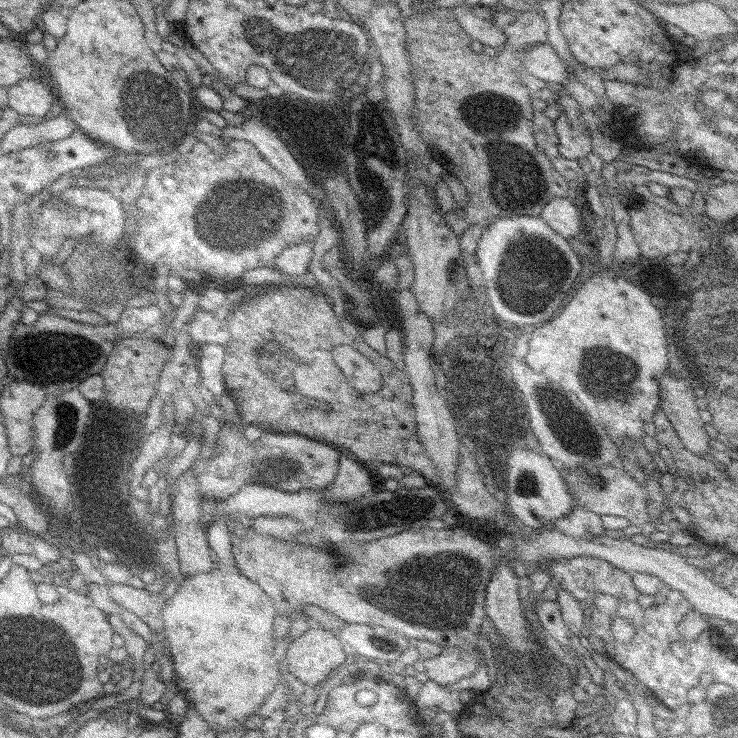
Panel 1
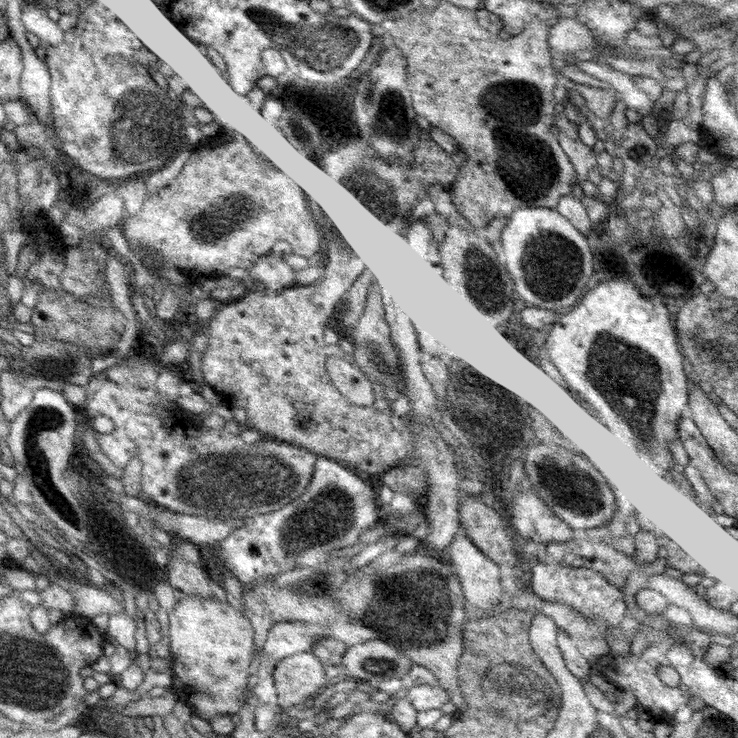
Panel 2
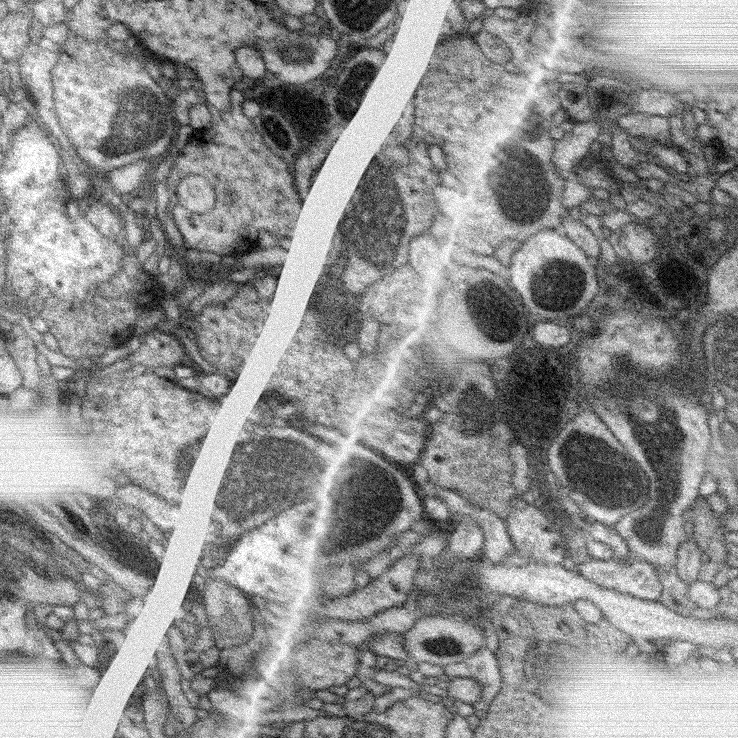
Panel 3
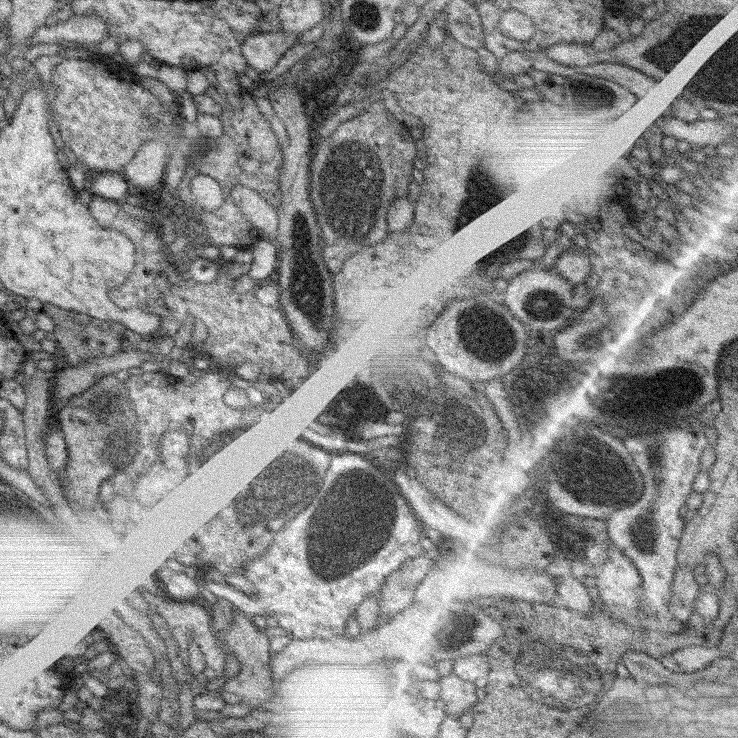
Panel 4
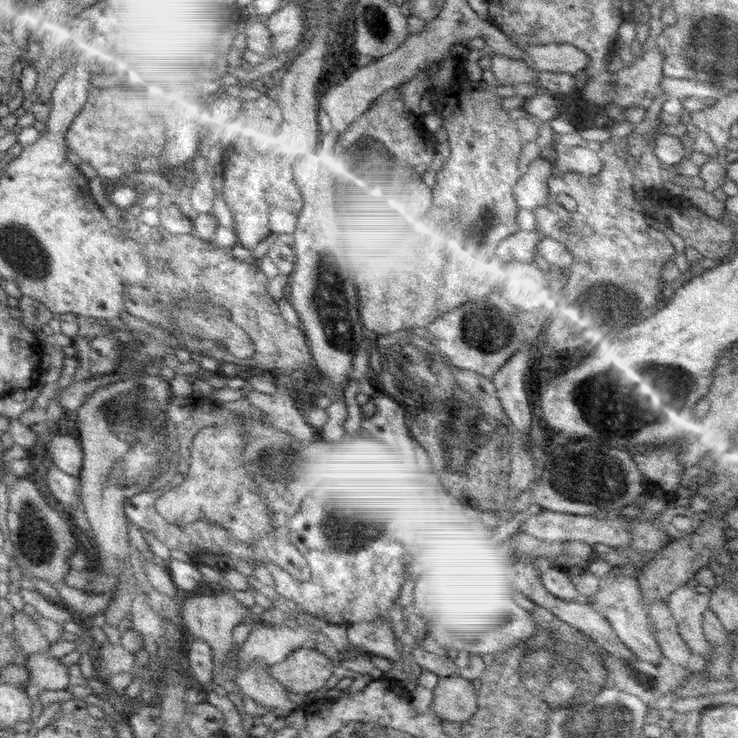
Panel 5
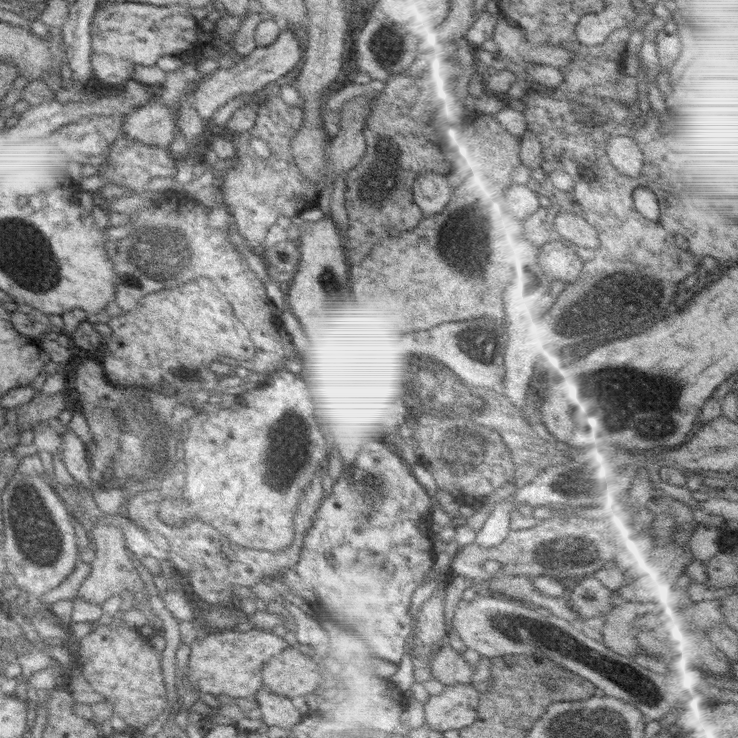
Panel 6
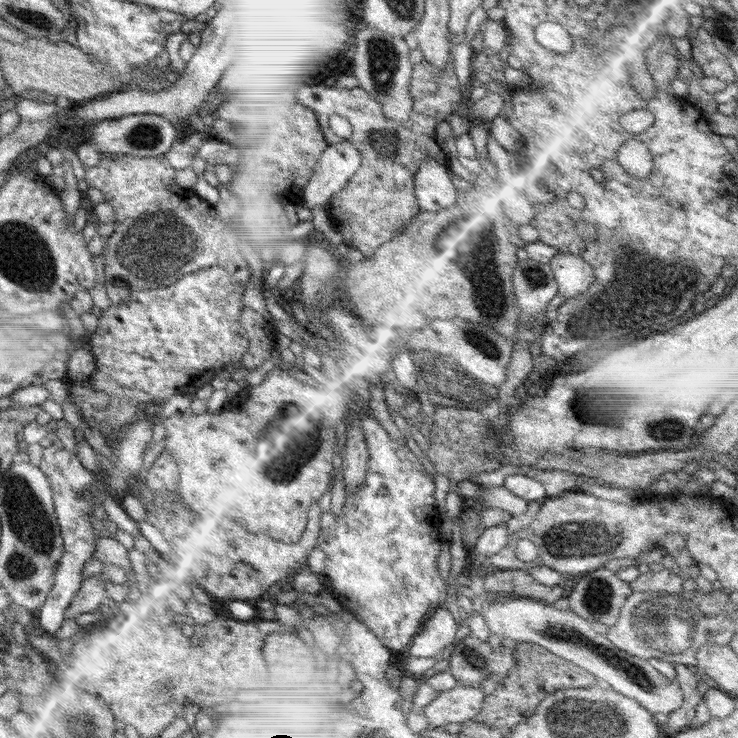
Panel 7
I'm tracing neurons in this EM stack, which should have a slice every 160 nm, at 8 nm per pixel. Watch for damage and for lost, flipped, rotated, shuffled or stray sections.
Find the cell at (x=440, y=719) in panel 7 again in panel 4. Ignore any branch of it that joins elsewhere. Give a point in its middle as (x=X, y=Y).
(x=457, y=695)

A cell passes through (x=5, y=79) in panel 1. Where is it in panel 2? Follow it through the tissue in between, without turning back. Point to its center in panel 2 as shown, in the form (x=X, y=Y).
(x=4, y=69)

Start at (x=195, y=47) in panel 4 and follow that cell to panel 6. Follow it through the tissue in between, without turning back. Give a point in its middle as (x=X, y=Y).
(x=124, y=35)

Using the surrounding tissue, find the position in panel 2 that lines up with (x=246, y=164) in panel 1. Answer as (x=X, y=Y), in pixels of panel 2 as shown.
(x=238, y=172)

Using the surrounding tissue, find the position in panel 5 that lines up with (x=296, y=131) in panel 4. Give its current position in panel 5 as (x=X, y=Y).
(x=300, y=128)

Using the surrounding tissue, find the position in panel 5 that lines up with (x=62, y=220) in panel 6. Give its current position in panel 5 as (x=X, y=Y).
(x=66, y=219)

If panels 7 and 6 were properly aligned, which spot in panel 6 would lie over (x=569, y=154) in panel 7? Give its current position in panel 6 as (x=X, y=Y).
(x=565, y=157)

